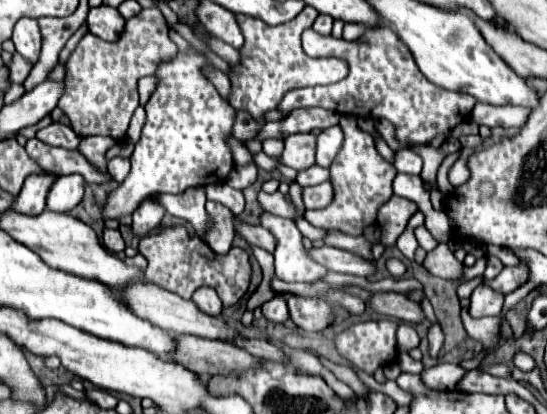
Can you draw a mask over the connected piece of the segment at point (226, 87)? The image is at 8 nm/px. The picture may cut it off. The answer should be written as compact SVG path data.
M205 68L205 72L209 74L211 82L217 86L219 94L221 94L225 100L229 100L229 96L231 96L231 80L229 80L229 76L223 74L221 70L209 70L209 68Z

